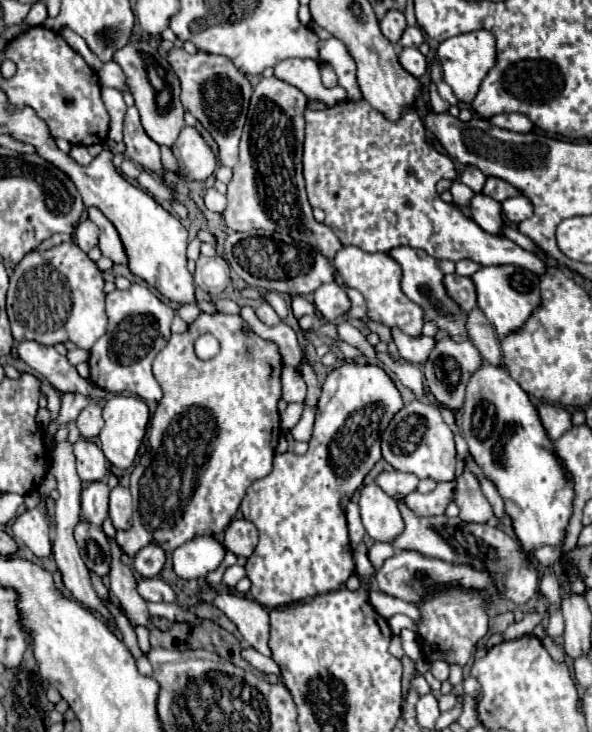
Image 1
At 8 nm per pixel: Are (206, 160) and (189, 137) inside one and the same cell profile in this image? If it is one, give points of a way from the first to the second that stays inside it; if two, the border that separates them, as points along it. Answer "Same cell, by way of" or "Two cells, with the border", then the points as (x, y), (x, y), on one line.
Same cell, by way of (193, 151)

